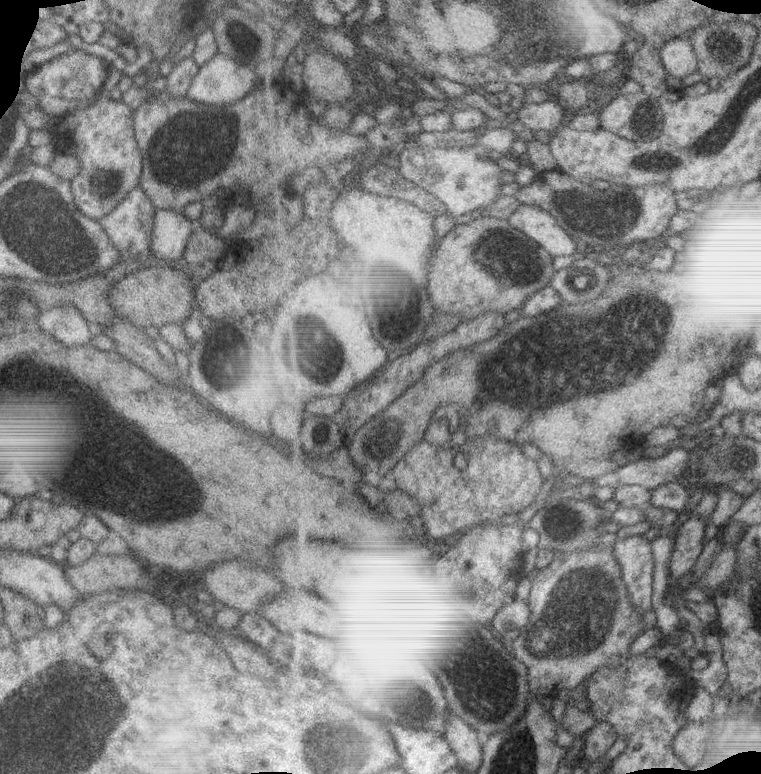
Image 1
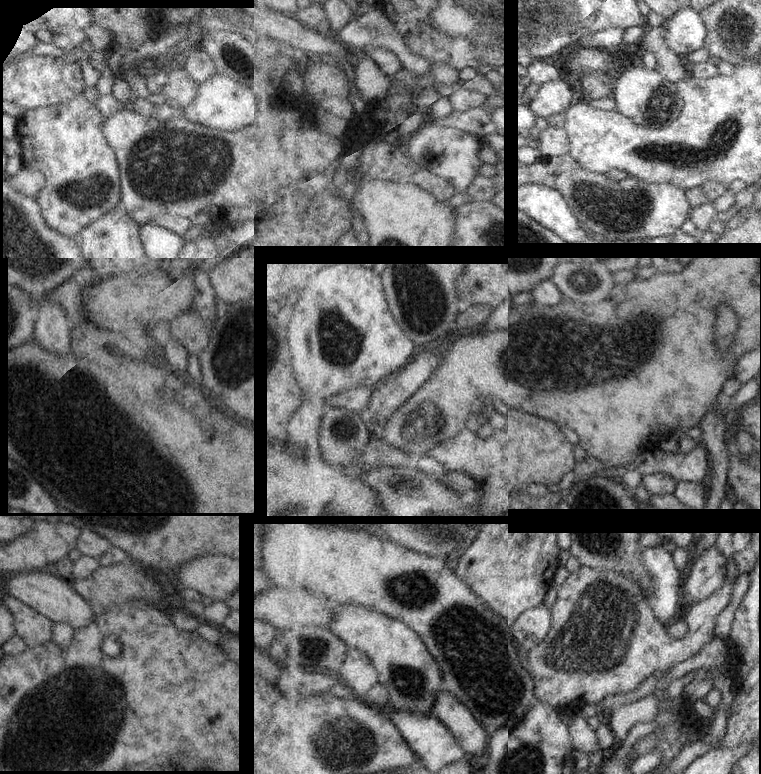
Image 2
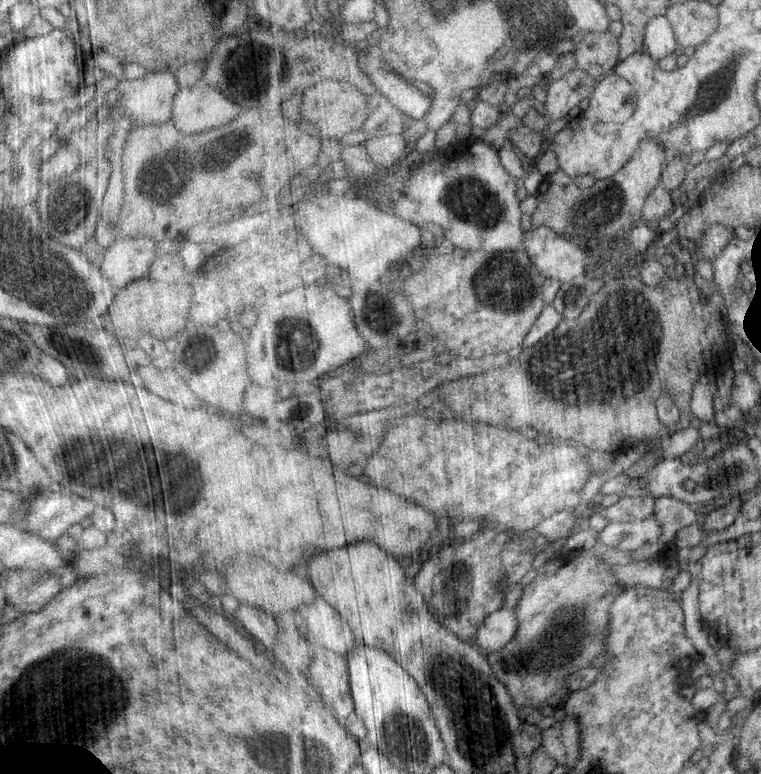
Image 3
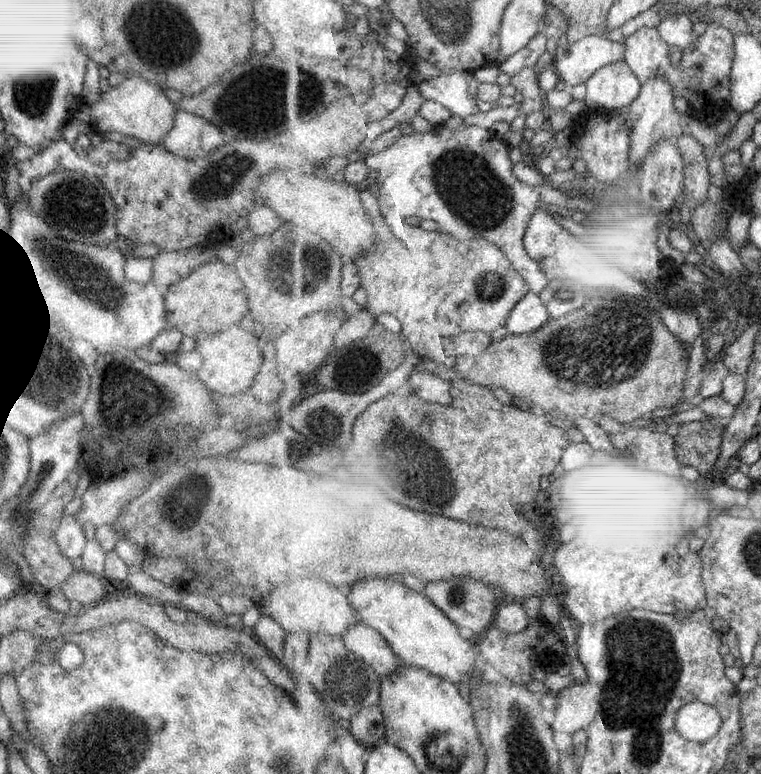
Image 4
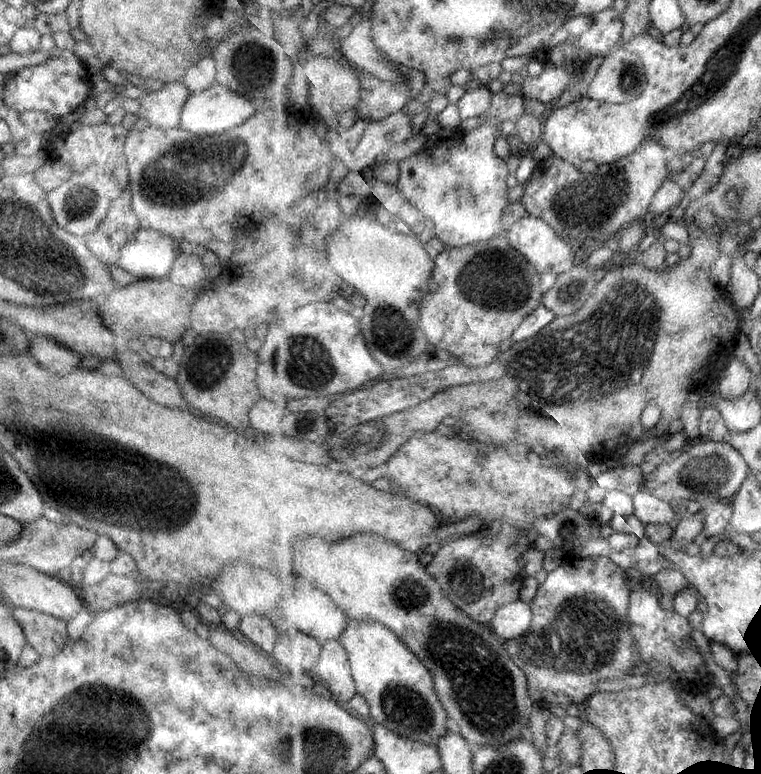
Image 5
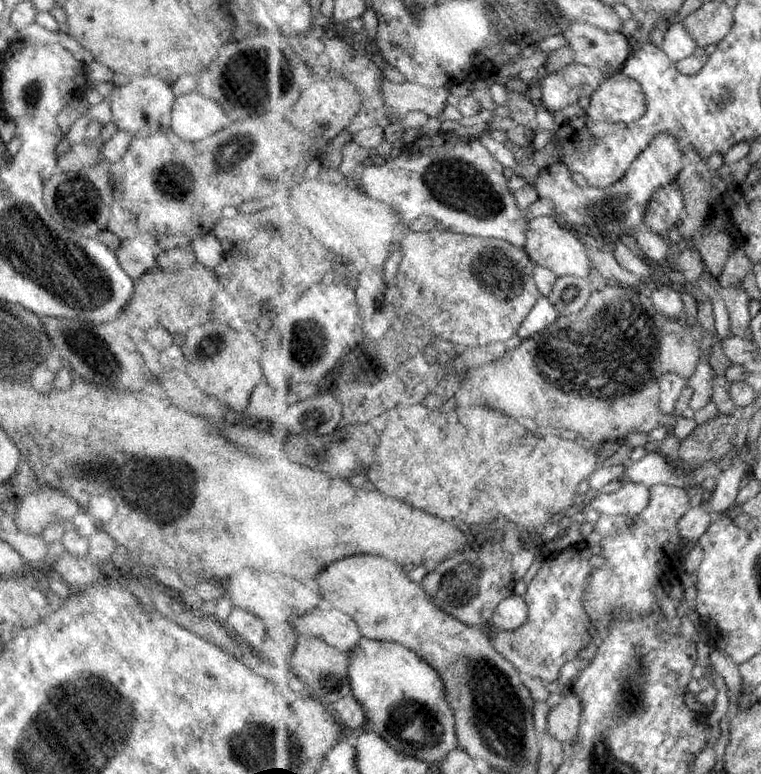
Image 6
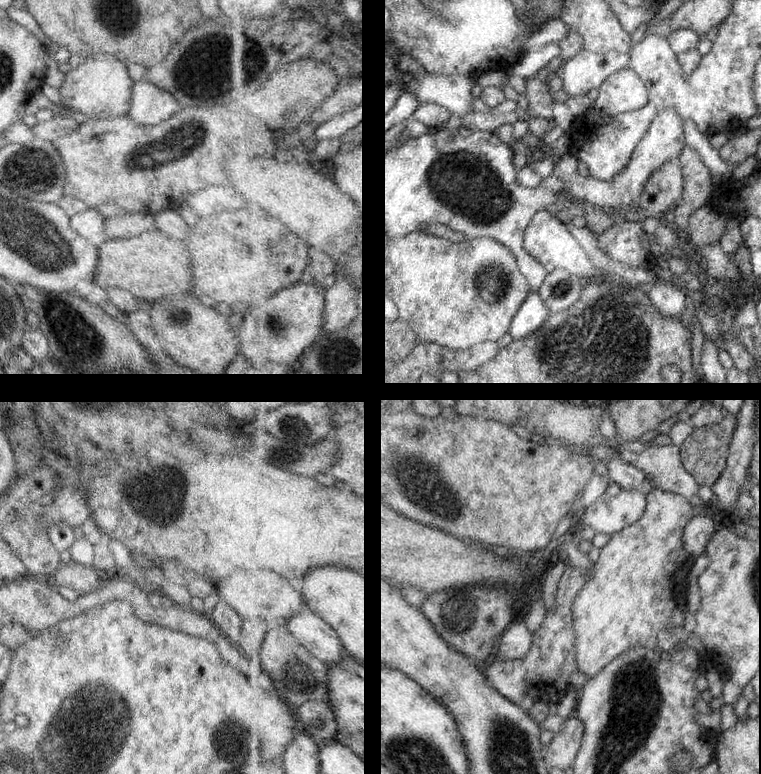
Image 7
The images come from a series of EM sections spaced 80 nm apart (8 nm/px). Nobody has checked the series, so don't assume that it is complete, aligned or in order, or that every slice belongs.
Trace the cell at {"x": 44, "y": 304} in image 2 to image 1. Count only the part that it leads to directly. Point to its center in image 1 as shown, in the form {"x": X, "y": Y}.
{"x": 63, "y": 323}

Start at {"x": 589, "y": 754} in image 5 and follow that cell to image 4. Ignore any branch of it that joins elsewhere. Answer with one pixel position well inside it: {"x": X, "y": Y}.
{"x": 581, "y": 704}

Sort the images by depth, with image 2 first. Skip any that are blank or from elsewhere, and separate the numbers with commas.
2, 1, 5, 3, 6, 7, 4

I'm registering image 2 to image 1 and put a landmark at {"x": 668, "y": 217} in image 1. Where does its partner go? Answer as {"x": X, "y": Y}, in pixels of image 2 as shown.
{"x": 682, "y": 206}

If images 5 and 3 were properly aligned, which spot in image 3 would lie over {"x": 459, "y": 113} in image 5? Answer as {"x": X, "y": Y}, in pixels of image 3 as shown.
{"x": 468, "y": 129}

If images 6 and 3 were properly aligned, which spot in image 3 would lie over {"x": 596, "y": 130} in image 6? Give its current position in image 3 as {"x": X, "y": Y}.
{"x": 593, "y": 131}

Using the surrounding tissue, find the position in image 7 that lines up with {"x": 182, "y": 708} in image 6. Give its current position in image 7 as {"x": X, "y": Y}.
{"x": 171, "y": 705}

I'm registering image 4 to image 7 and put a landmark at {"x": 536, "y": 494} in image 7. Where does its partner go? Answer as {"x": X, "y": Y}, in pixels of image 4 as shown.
{"x": 520, "y": 457}

